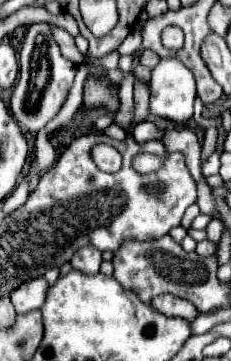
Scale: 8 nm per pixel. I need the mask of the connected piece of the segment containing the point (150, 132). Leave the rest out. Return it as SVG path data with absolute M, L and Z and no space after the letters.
M142 121L134 127L133 136L140 143L144 143L144 141L150 141L150 139L162 139L162 131L152 121Z

